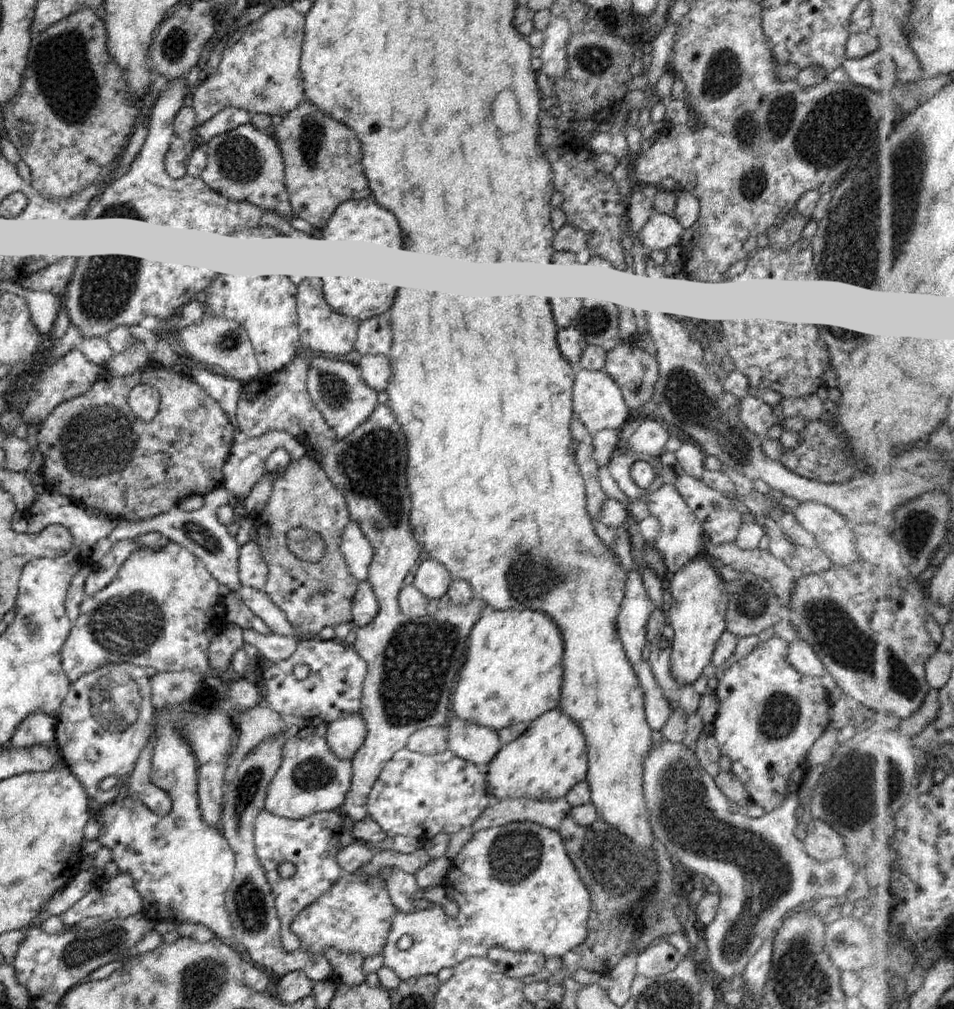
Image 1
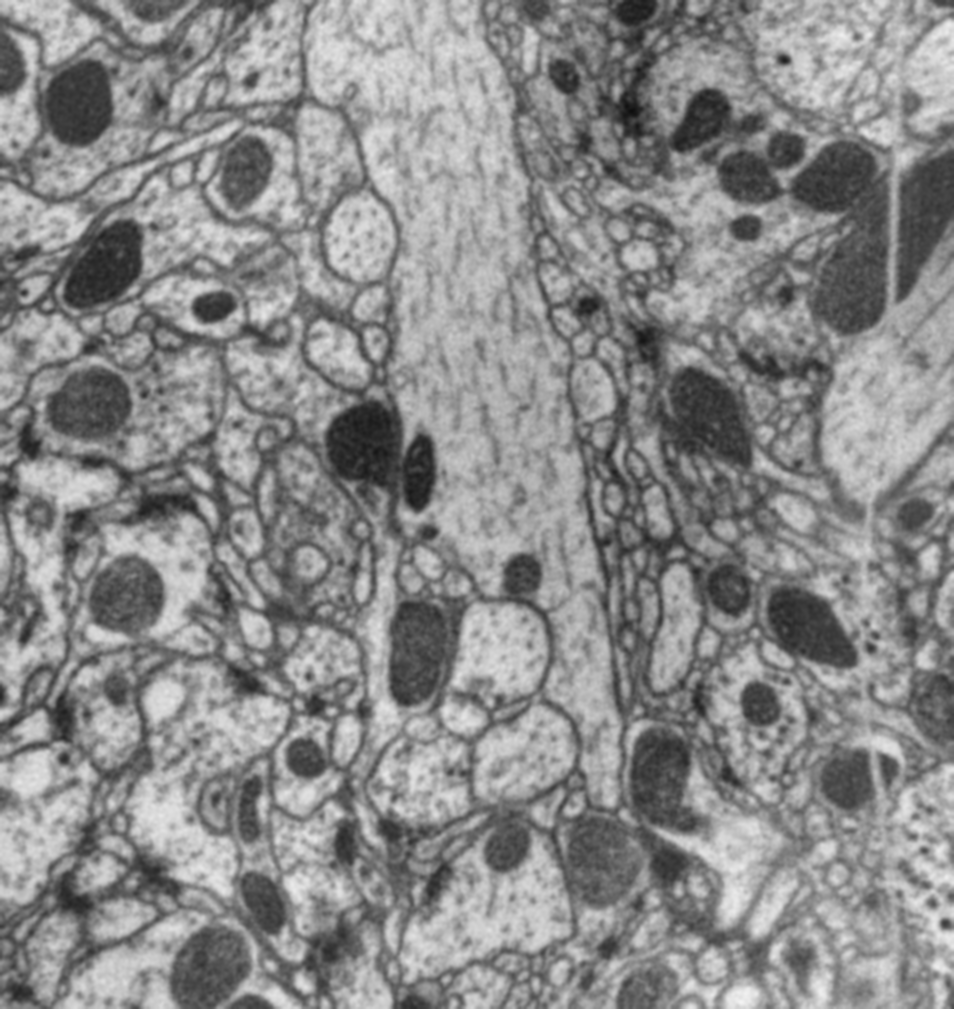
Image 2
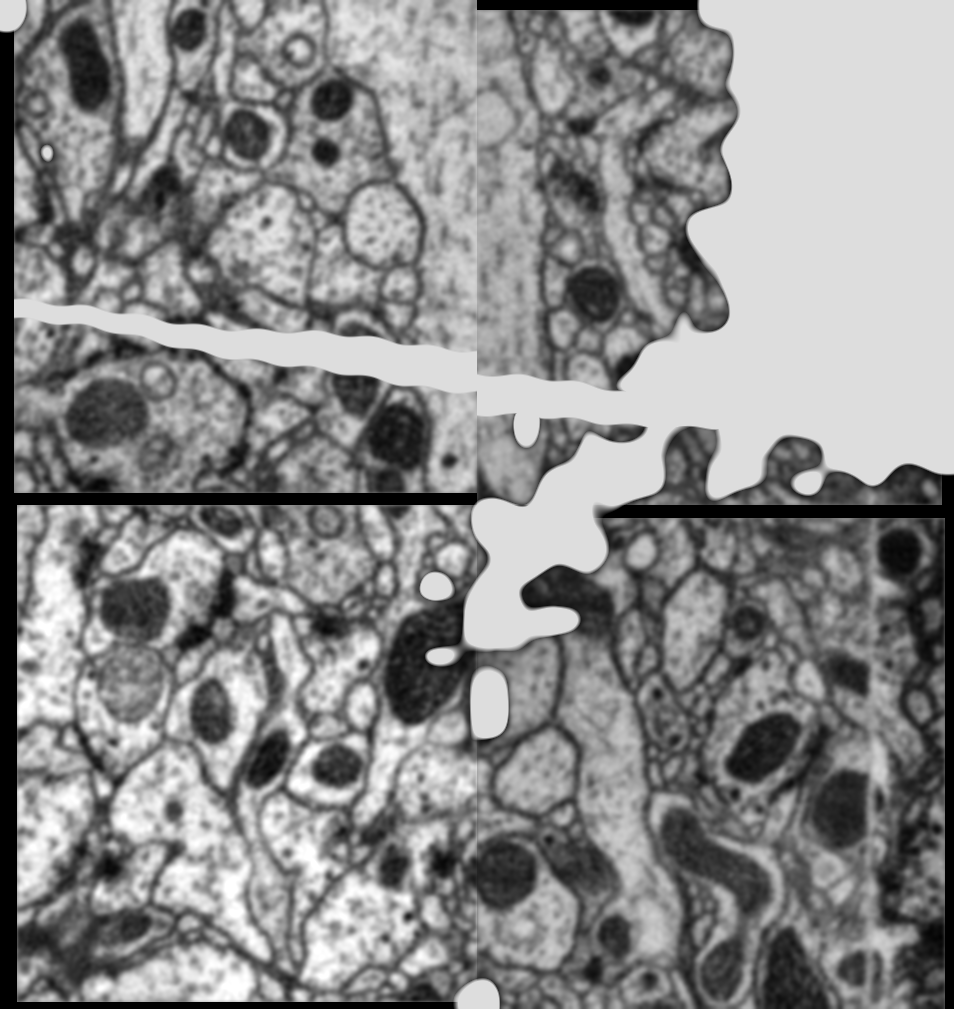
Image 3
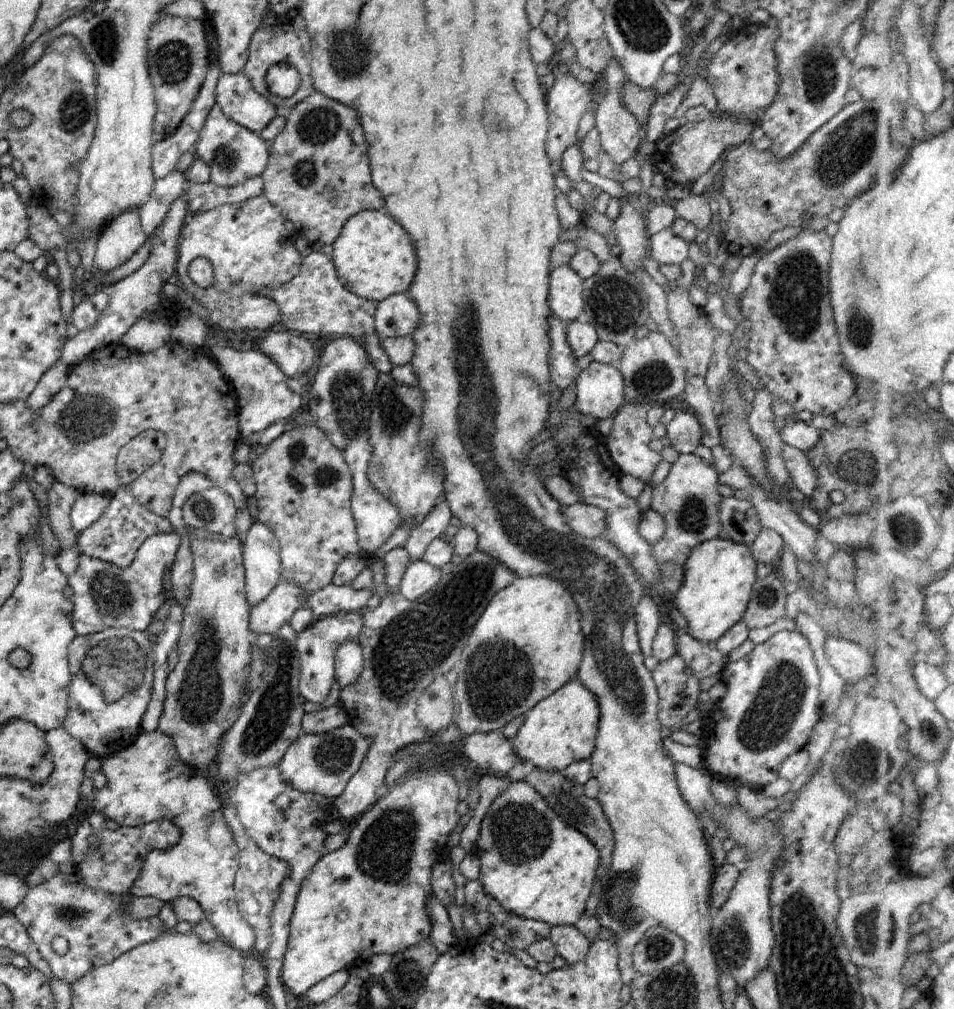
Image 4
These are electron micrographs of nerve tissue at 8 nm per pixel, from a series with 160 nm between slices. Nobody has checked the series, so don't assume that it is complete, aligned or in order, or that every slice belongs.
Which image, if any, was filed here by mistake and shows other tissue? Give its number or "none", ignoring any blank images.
none

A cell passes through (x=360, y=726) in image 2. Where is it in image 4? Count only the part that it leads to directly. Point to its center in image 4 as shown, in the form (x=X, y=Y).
(x=349, y=656)

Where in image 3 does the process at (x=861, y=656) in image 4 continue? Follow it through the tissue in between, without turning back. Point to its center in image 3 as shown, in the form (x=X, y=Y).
(x=807, y=677)

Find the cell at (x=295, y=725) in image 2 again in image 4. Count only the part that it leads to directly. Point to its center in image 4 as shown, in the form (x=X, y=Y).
(x=321, y=764)

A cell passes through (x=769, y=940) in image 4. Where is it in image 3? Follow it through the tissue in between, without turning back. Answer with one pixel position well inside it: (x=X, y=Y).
(x=750, y=887)

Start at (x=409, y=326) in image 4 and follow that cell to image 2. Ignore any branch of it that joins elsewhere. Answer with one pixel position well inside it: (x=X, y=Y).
(x=372, y=305)

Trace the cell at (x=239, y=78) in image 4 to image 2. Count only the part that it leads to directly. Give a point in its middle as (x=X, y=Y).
(x=6, y=220)

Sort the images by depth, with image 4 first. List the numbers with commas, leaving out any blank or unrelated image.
4, 3, 1, 2

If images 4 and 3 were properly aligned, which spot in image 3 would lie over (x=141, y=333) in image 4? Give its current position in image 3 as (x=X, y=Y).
(x=156, y=311)

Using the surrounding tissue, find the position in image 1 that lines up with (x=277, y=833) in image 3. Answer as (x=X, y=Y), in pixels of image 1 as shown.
(x=261, y=838)

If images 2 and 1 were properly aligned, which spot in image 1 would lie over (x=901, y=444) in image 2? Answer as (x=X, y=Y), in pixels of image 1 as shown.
(x=907, y=451)

